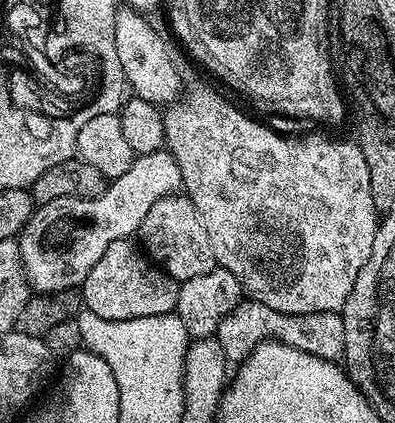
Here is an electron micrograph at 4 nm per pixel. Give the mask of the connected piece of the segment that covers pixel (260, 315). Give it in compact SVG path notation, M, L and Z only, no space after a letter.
M242 301L230 315L225 315L223 321L219 321L215 337L219 345L223 345L226 360L233 365L241 364L260 343L270 337L276 337L280 342L312 355L322 355L324 359L337 361L345 354L343 321L335 311L315 315L288 315L256 301Z

